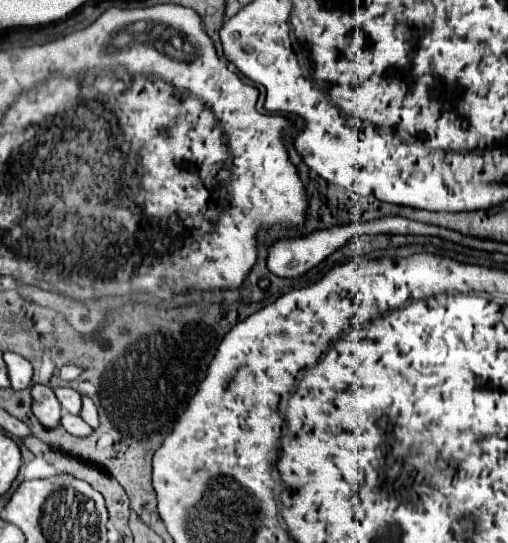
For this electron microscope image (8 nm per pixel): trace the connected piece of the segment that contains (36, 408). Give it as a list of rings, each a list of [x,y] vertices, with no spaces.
[[[33,385],[33,415],[47,427],[59,427],[61,423],[61,403],[57,401],[51,387],[45,385]]]

